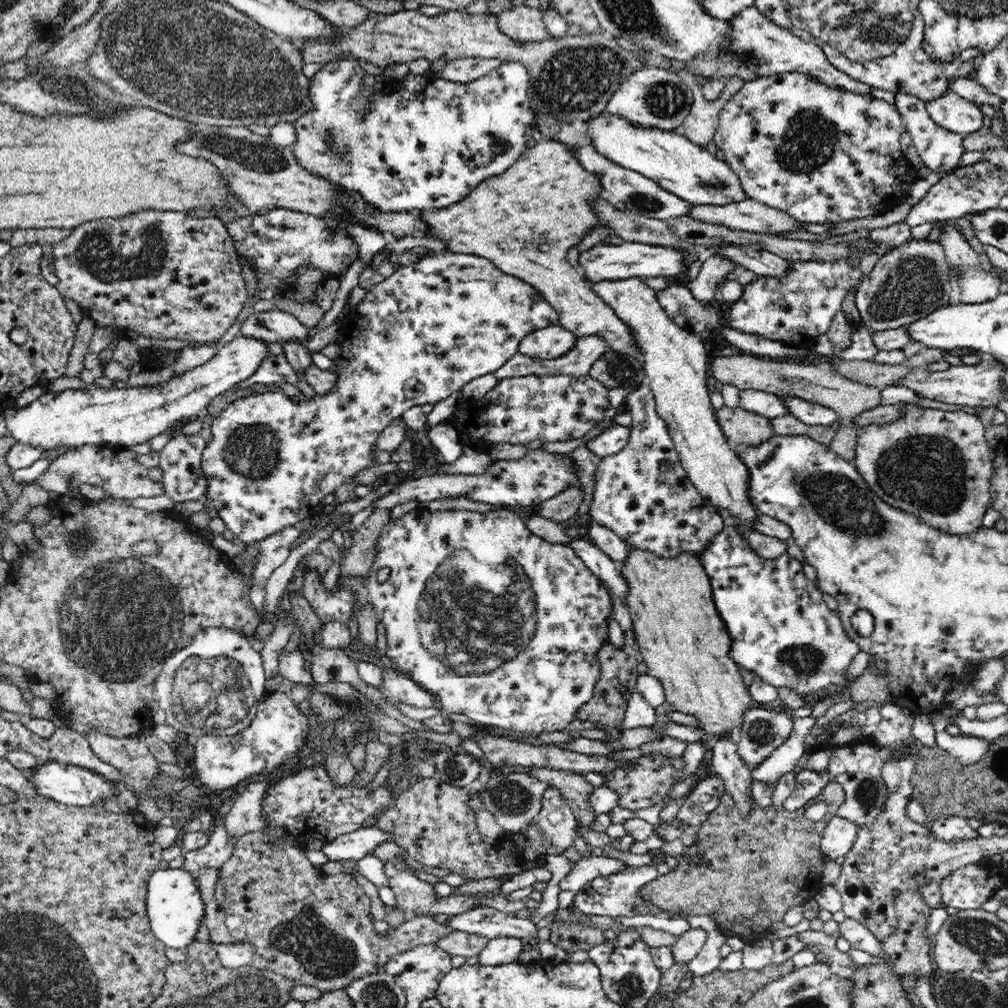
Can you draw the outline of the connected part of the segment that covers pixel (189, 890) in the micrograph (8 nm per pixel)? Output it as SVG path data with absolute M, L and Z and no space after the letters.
M182 868L158 869L150 876L146 892L146 914L156 938L168 948L186 949L197 940L198 928L205 919L205 901L196 875Z

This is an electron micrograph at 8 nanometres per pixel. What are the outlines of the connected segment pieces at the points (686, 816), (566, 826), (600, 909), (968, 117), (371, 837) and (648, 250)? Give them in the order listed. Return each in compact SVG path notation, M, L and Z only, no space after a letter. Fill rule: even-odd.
M717 775L698 780L687 794L683 807L678 810L678 820L686 821L696 830L720 804L721 796L725 792L724 781Z
M556 787L546 788L541 814L536 822L552 840L552 847L562 856L568 848L574 846L577 839L577 818L566 799Z
M653 863L640 867L628 866L622 872L616 872L610 876L598 876L592 882L588 882L582 890L574 892L572 904L577 912L586 915L597 914L598 916L612 916L612 918L635 914L642 914L642 916L644 914L659 915L661 914L660 909L654 903L642 898L642 893L640 893L646 884L650 884L658 876L658 868Z
M952 91L926 103L926 107L932 121L949 132L966 136L984 126L985 115L979 106Z
M363 826L357 831L338 836L333 842L326 843L320 849L331 861L362 860L371 855L374 848L384 842L390 842L392 834L375 826Z
M634 241L595 245L587 251L580 252L578 261L584 268L584 276L588 282L646 276L679 279L687 272L682 249Z

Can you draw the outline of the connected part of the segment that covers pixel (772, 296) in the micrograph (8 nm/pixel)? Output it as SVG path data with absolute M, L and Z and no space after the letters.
M840 258L836 262L790 261L790 272L786 276L774 278L758 275L754 282L750 280L748 284L743 285L743 294L740 299L726 306L727 325L746 334L758 334L770 340L794 344L800 343L804 338L826 335L834 320L834 315L840 312L842 300L852 288L859 286L864 276L860 267L852 267L846 259Z

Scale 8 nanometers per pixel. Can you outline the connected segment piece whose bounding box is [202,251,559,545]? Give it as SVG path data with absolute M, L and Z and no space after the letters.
M431 251L414 264L398 267L392 276L387 276L373 289L367 291L359 304L348 310L337 323L340 336L336 338L336 342L342 350L340 355L333 360L337 368L334 373L338 375L334 392L316 394L313 399L302 395L298 402L292 401L292 397L287 396L282 390L254 394L233 401L217 417L209 418L213 438L210 442L206 442L204 452L202 452L202 471L208 481L206 497L218 511L218 516L225 522L226 528L230 529L236 538L240 538L242 545L263 541L267 536L280 532L285 526L292 526L320 513L320 501L326 494L332 494L341 484L352 482L353 476L359 470L378 465L373 459L374 452L378 450L376 439L392 420L402 416L412 406L436 404L440 400L446 400L448 396L460 391L464 384L472 382L474 378L480 378L488 372L490 374L496 372L512 356L517 355L522 339L531 331L558 325L559 315L531 284L510 273L502 272L502 269L499 269L493 261L486 257L452 251L443 251L442 255L442 252L434 254Z

